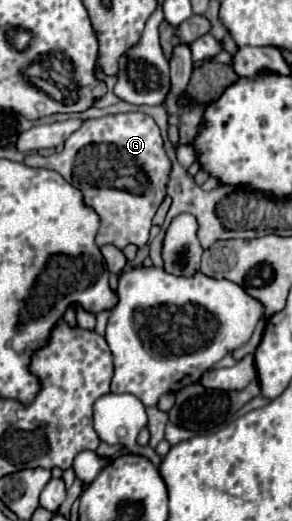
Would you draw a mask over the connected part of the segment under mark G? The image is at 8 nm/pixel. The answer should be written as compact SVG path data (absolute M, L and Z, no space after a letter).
M136 111L136 113L118 113L118 115L106 115L100 119L90 119L66 139L66 145L60 153L54 153L48 157L30 153L24 157L24 163L28 167L54 169L70 185L76 185L84 193L84 203L92 207L100 217L100 229L96 235L98 247L106 243L112 243L118 249L124 249L130 243L136 245L138 249L146 247L150 227L152 227L152 217L156 215L160 203L166 197L166 185L170 179L170 169L172 169L172 163L164 151L164 139L152 117Z

